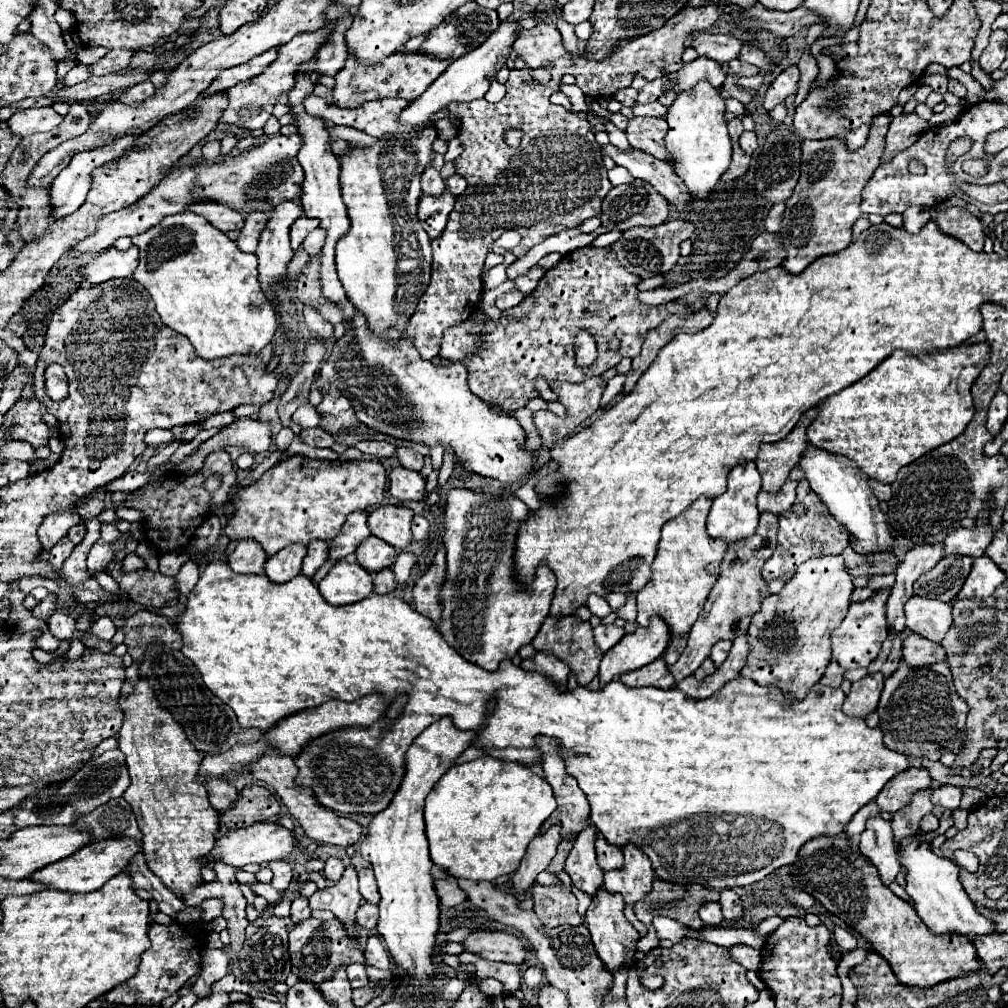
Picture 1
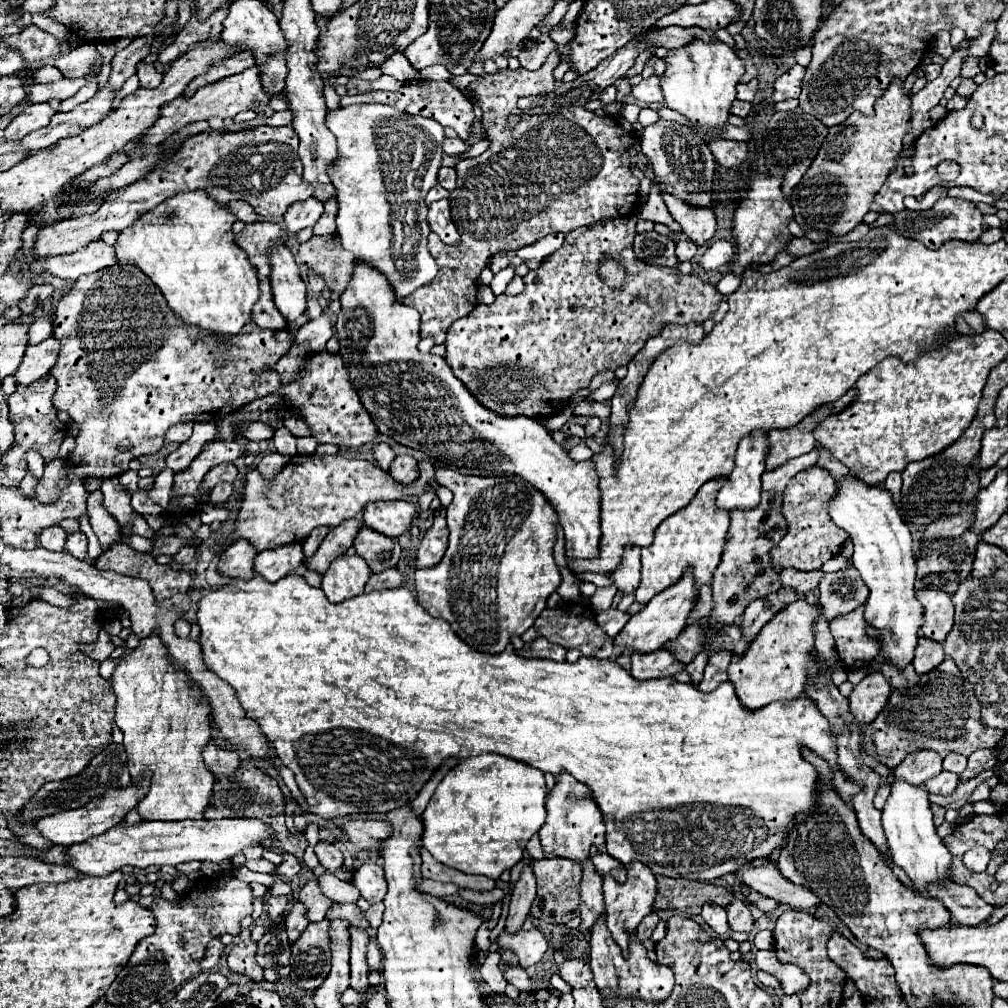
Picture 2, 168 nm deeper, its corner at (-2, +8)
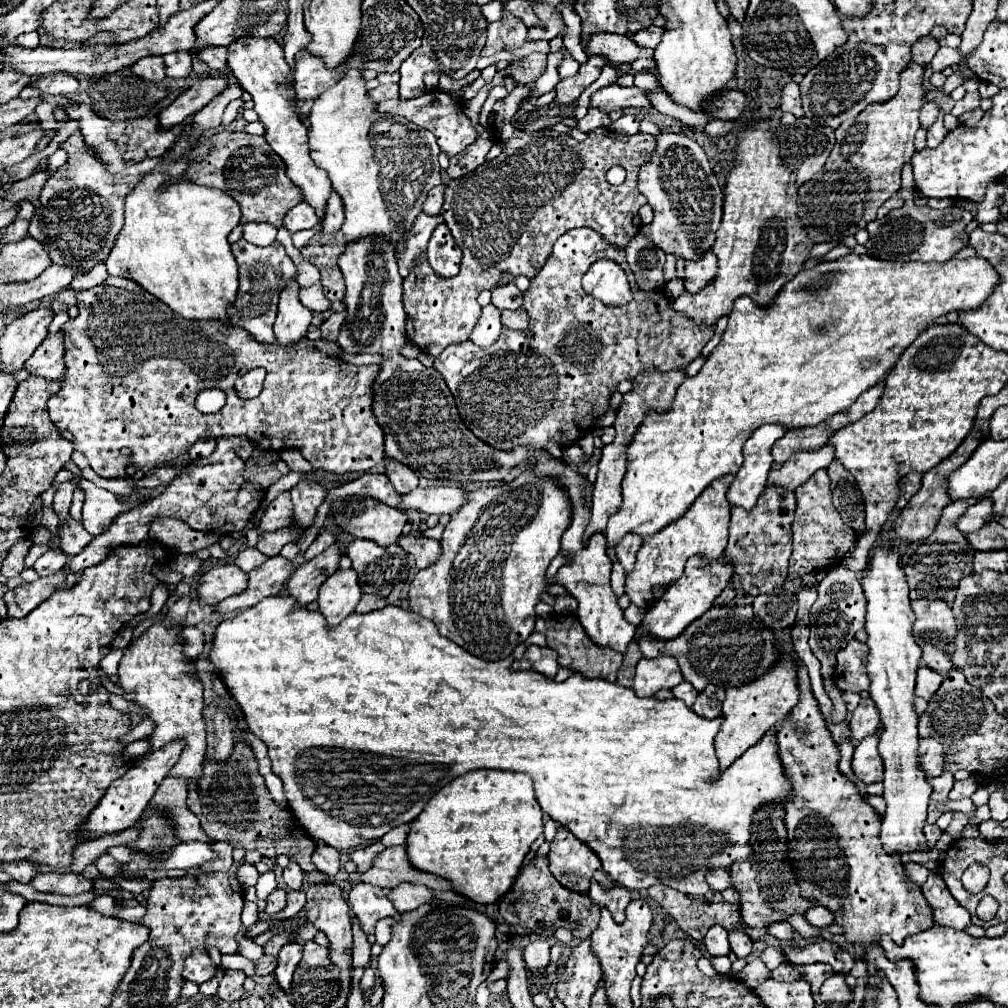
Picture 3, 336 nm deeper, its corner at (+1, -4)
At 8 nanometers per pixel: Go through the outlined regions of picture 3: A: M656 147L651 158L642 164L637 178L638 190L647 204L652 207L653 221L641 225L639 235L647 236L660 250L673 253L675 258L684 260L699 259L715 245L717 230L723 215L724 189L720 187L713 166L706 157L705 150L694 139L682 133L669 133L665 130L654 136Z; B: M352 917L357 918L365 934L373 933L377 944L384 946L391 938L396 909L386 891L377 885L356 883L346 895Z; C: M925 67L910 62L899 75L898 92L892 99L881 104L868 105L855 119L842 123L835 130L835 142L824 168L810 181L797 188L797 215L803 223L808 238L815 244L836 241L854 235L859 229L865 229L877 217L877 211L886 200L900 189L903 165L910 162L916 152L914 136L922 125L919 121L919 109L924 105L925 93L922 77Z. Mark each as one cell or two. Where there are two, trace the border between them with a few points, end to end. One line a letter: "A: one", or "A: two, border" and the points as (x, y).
A: one
B: two, border (392, 918), (382, 917), (374, 925), (373, 932)
C: one

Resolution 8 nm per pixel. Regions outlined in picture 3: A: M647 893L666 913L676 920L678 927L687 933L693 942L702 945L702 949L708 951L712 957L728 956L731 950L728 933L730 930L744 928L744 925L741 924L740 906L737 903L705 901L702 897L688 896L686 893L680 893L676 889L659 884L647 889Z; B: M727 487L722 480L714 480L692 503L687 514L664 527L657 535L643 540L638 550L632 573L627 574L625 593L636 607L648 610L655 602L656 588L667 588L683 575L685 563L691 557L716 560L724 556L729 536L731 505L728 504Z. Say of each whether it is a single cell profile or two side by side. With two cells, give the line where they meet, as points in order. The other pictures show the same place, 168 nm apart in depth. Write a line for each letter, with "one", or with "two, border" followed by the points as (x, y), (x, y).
A: two, border (729, 931), (719, 924), (713, 925), (705, 933), (702, 944)
B: one

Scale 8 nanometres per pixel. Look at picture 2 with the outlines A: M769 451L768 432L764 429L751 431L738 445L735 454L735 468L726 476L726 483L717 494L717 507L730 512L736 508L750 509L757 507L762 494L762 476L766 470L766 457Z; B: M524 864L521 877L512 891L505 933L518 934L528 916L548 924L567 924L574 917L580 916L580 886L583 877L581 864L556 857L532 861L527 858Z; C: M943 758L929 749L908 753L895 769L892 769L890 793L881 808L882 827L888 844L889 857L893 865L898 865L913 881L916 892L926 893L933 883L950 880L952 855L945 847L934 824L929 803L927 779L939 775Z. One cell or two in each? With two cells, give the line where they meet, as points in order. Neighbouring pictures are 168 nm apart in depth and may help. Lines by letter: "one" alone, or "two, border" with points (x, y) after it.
A: one
B: two, border (531, 861), (530, 867), (535, 879), (536, 894), (530, 904), (529, 915)
C: two, border (891, 778), (903, 778), (912, 784), (923, 784)

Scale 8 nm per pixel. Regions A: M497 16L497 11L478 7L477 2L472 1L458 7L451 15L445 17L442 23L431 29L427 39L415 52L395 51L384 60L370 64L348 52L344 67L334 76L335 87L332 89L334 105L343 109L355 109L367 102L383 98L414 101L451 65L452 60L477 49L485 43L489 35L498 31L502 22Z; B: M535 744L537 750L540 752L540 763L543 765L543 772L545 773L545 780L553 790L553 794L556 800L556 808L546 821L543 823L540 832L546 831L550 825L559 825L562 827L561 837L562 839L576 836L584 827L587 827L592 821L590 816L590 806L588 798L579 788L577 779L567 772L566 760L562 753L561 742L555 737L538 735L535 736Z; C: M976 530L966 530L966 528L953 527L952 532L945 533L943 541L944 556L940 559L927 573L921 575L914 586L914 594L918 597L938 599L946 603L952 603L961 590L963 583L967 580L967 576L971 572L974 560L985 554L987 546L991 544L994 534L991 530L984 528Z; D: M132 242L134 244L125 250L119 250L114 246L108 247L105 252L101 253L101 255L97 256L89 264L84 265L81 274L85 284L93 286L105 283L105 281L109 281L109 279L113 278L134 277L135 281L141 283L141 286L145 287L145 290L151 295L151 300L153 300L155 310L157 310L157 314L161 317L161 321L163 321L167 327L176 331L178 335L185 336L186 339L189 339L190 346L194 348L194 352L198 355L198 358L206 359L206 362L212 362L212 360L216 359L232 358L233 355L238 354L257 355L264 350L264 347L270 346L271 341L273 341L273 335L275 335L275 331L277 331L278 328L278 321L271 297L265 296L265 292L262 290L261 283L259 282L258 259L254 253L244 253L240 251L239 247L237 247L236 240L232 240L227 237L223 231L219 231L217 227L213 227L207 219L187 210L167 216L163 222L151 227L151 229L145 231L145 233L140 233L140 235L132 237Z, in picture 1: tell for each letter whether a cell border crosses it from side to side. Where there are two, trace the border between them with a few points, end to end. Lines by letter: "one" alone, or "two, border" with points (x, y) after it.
A: two, border (418, 51), (425, 51), (439, 58), (449, 58), (451, 60)
B: one
C: two, border (944, 556), (947, 554), (962, 554), (973, 560)
D: two, border (133, 244), (137, 247), (138, 251), (138, 264), (132, 273), (133, 276)

